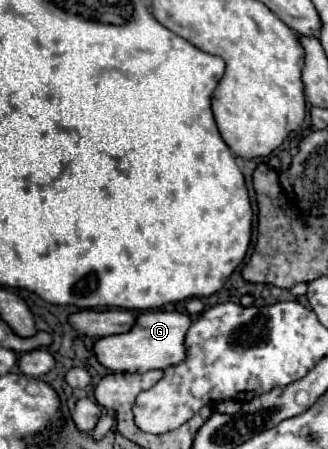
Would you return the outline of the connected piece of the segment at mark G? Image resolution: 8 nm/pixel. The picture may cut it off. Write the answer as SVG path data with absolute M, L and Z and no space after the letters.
M145 311L137 315L137 325L129 333L117 333L113 337L101 337L93 343L97 361L111 371L145 373L149 369L165 369L185 359L183 337L191 325L191 319L179 311Z

